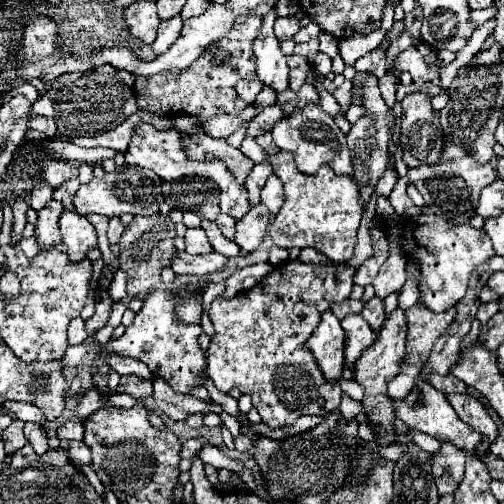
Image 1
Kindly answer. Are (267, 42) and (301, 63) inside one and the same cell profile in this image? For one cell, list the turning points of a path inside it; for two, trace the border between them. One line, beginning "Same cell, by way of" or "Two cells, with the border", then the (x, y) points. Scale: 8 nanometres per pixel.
Two cells, with the border (288, 56), (288, 66), (290, 69), (288, 76), (288, 88)

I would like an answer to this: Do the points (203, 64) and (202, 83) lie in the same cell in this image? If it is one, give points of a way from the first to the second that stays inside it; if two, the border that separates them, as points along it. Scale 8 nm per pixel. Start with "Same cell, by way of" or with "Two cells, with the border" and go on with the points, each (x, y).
Same cell, by way of (202, 72)

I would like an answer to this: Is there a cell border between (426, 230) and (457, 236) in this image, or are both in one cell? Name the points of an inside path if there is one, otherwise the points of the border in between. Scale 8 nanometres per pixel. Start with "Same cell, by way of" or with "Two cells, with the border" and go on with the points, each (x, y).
Same cell, by way of (442, 237)

